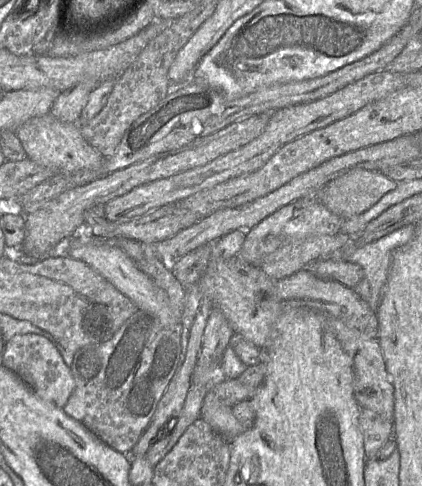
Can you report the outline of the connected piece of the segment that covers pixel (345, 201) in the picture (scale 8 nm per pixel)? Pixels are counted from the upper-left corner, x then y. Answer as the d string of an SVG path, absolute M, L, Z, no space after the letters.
M353 169L328 182L318 198L332 213L344 220L370 209L398 184L378 171Z

